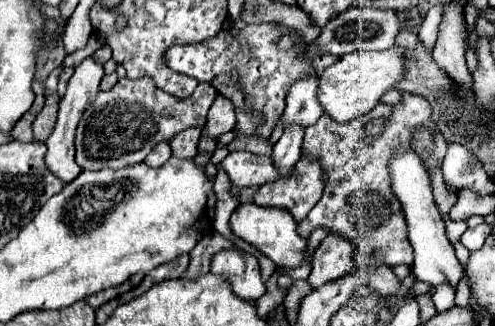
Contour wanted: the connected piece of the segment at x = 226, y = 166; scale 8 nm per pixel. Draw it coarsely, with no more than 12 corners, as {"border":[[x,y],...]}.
{"border":[[248,151],[222,161],[232,187],[260,187],[278,179],[270,157]]}

